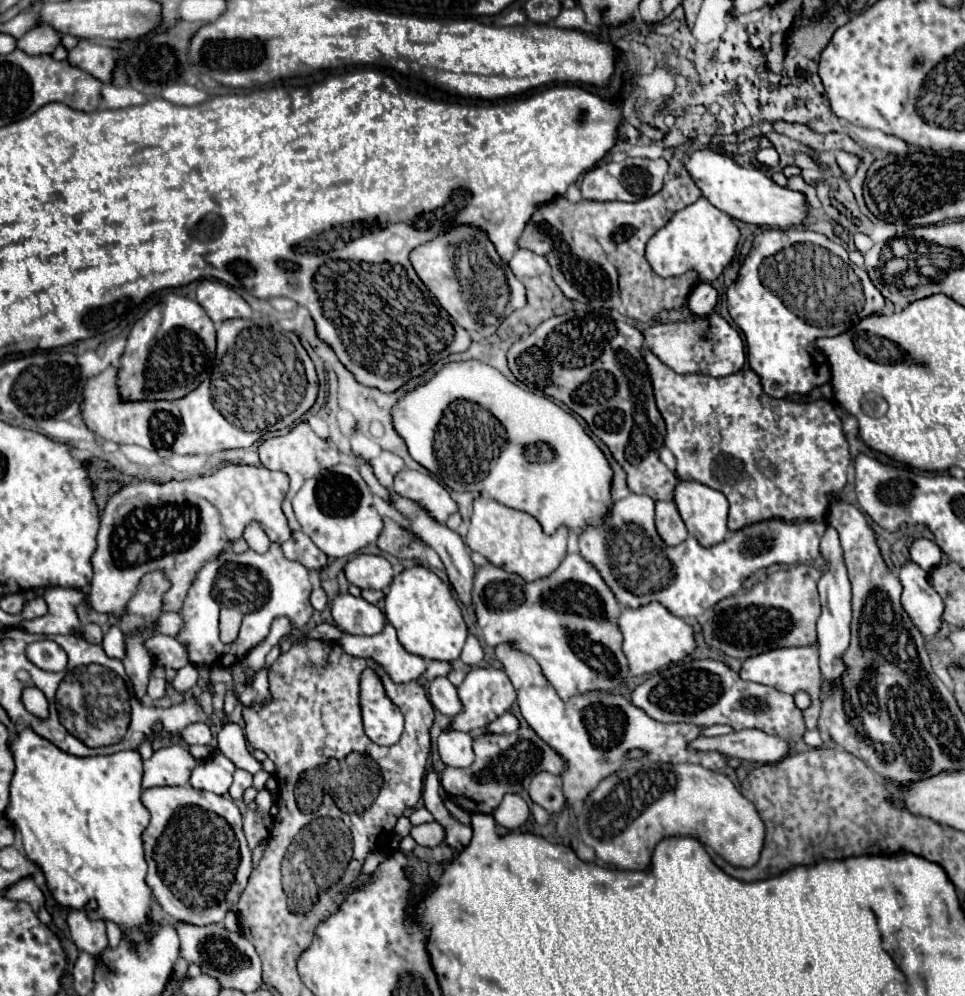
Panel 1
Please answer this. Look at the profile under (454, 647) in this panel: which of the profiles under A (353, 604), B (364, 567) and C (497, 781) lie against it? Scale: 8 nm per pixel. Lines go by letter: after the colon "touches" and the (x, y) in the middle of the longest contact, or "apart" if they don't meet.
A: touches (384, 615)
B: touches (391, 581)
C: apart

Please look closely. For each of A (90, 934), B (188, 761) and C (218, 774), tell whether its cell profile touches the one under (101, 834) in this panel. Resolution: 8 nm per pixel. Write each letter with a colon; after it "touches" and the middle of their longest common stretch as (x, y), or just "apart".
A: touches (87, 916)
B: touches (142, 775)
C: apart

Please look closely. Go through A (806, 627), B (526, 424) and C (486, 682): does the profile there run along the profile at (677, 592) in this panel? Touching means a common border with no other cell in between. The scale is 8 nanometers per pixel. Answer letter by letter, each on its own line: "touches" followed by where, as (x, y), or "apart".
A: touches (721, 600)
B: touches (604, 517)
C: apart

